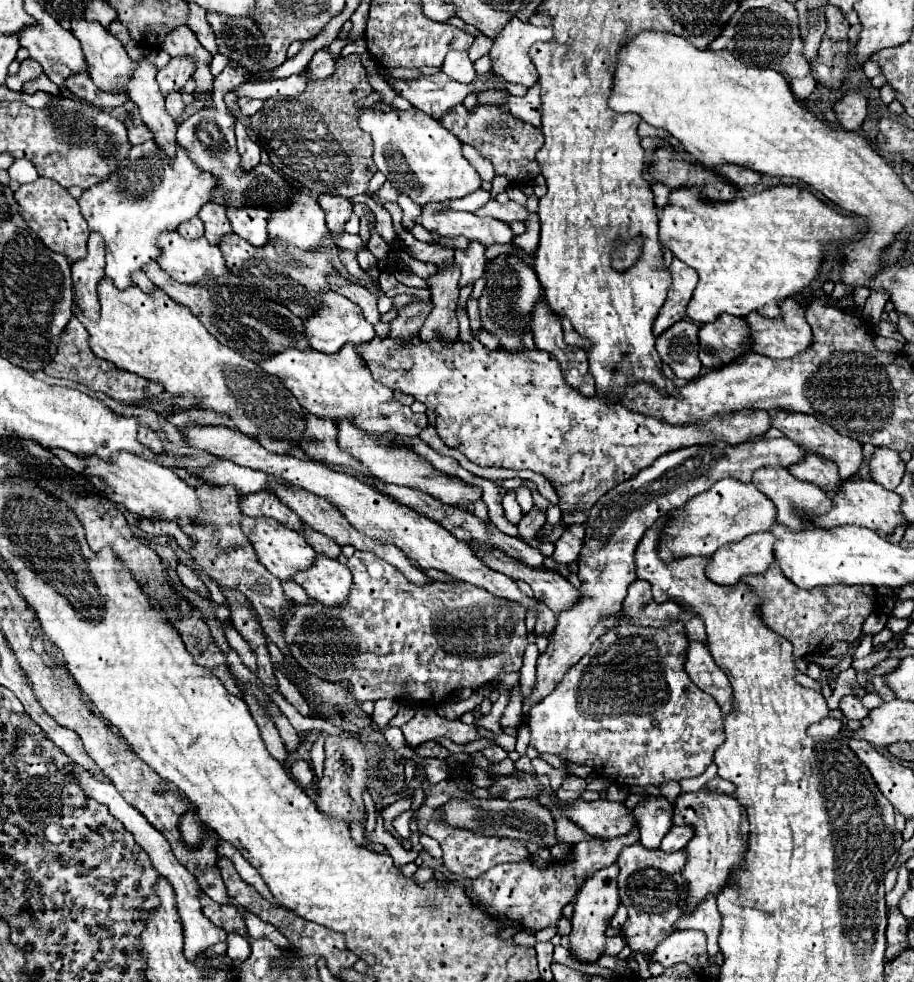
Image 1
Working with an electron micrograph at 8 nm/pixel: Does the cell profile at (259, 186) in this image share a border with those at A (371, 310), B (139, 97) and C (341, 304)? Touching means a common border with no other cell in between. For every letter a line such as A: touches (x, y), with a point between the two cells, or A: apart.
A: apart
B: touches (175, 134)
C: apart

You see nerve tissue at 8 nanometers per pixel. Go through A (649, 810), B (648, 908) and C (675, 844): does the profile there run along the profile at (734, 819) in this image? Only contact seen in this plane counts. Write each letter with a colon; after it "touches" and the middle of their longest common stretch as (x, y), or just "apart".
A: touches (672, 815)
B: touches (684, 882)
C: touches (692, 831)

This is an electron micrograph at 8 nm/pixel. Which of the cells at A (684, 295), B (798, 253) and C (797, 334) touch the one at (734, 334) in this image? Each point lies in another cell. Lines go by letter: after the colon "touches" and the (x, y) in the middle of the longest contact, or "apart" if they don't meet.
A: apart
B: touches (720, 314)
C: touches (749, 333)

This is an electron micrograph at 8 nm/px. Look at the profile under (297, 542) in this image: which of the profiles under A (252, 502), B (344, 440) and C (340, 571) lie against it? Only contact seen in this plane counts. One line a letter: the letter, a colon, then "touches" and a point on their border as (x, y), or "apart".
A: touches (274, 519)
B: apart
C: touches (306, 568)

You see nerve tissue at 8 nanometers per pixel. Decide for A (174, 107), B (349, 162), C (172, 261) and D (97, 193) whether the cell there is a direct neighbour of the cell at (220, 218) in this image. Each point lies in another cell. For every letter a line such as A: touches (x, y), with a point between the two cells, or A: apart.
A: apart
B: apart
C: touches (209, 241)
D: touches (201, 207)

